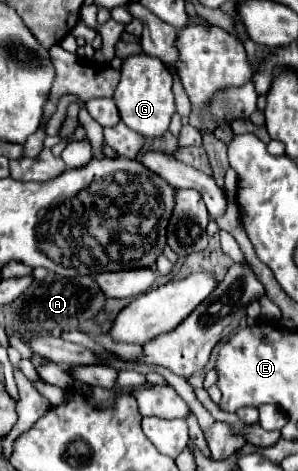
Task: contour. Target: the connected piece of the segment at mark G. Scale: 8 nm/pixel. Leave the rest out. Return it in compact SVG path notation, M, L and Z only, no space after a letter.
M131 54L123 58L121 64L121 80L115 90L115 104L119 108L121 120L135 132L139 132L145 138L155 138L163 136L169 128L171 116L175 112L175 102L173 102L173 76L169 68L153 56L147 54Z

